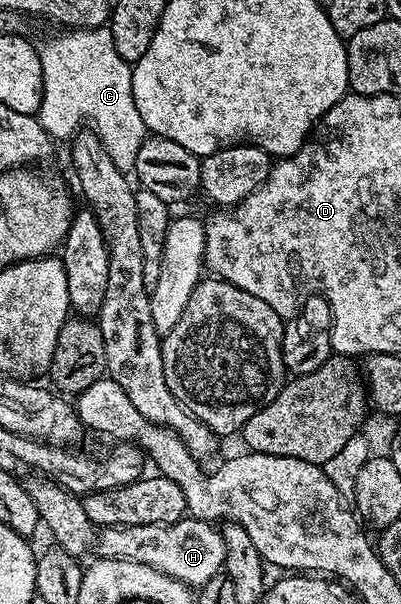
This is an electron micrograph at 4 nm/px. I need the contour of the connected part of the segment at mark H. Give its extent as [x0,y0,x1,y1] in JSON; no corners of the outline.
[96,516,226,588]

